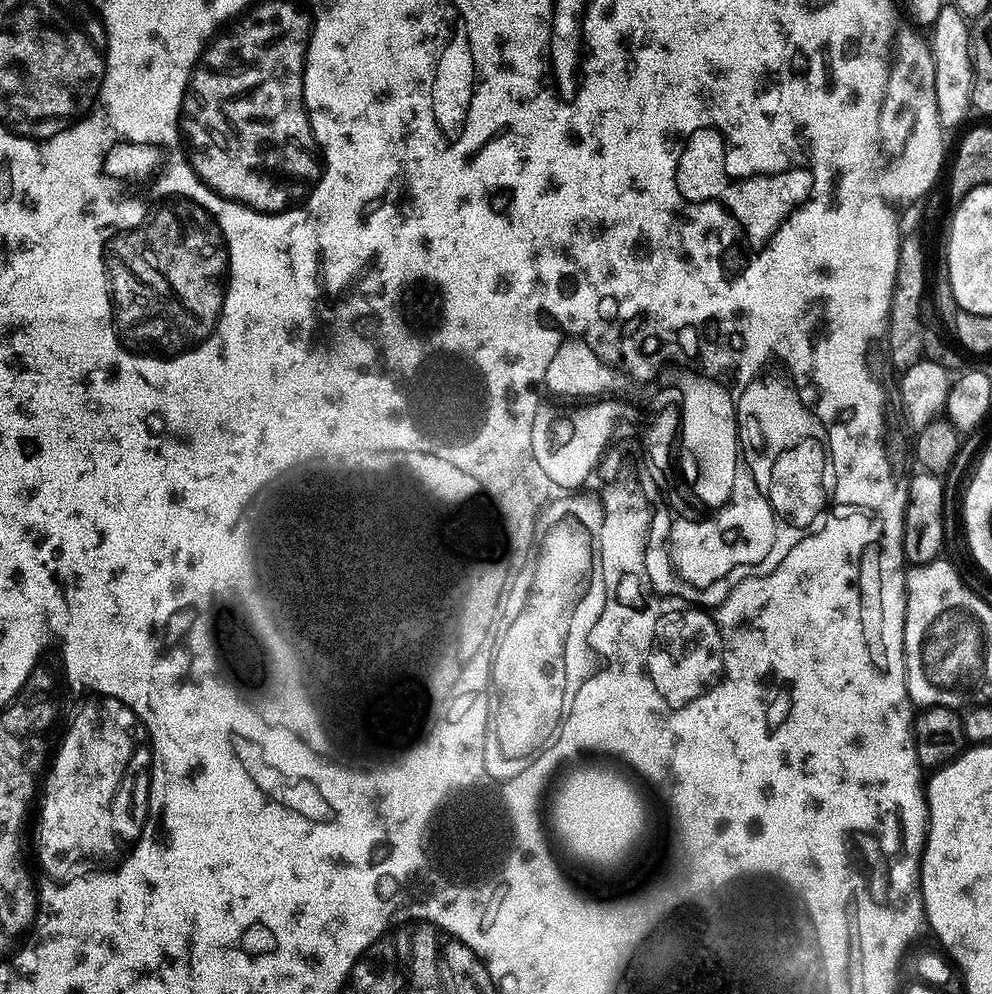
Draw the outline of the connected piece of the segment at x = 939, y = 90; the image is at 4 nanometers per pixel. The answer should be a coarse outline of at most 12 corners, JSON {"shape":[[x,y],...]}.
{"shape":[[951,2],[930,27],[945,130],[972,107],[970,21]]}

